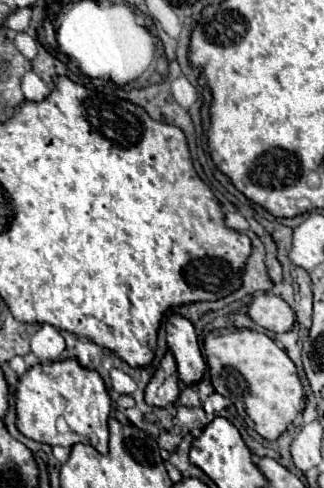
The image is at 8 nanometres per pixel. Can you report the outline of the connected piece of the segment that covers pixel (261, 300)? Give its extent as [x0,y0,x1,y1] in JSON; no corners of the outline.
[248,292,296,332]

